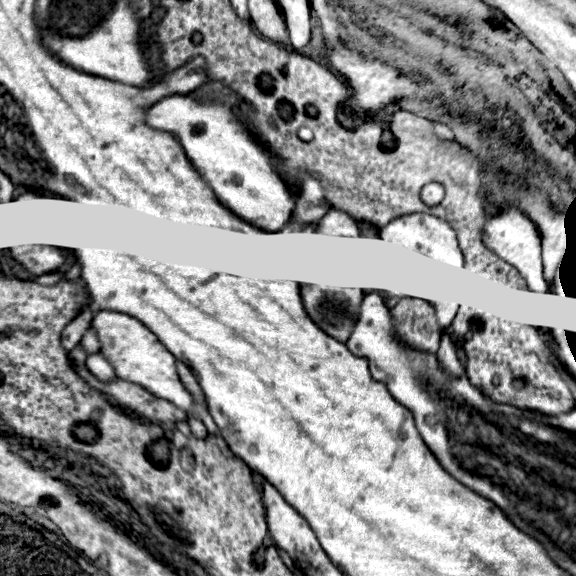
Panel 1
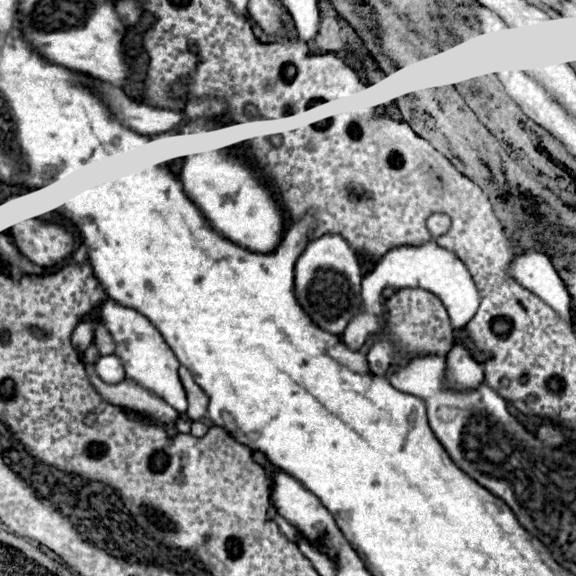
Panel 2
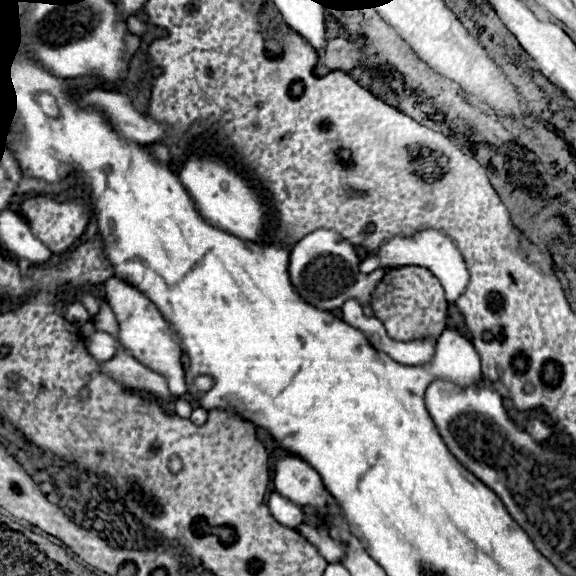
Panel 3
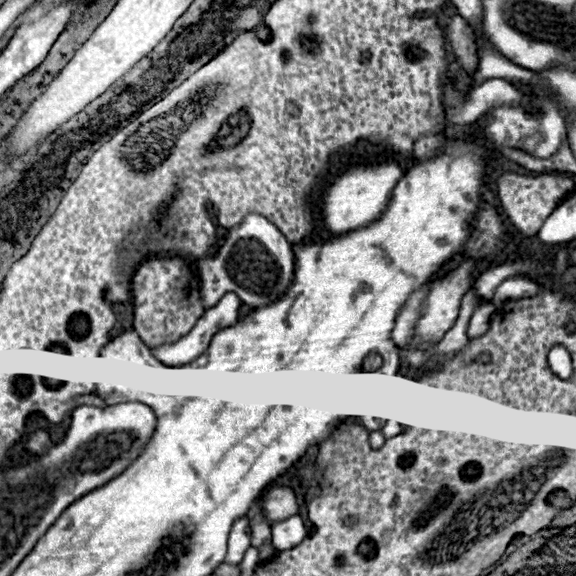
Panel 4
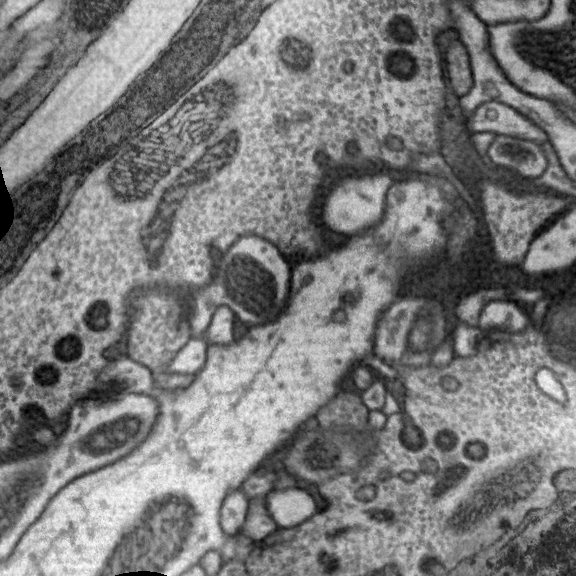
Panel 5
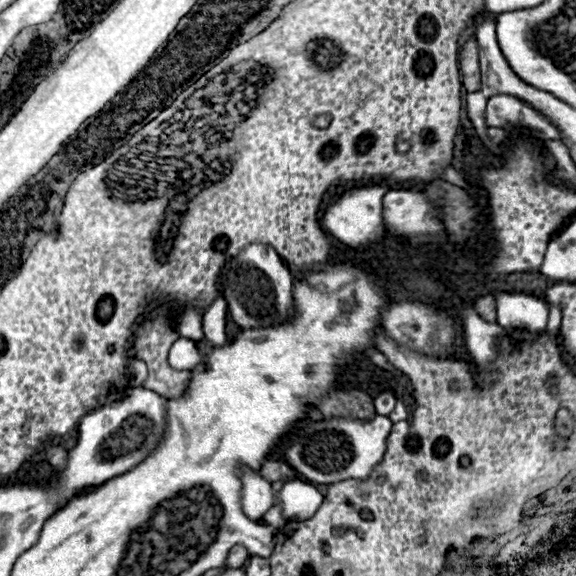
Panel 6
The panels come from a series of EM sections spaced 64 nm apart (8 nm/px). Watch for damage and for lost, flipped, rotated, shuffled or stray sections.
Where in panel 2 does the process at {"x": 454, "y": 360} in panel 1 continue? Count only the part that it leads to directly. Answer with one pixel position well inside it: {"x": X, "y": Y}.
{"x": 464, "y": 373}

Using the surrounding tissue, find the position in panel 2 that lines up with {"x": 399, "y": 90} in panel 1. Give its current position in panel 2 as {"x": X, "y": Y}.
{"x": 406, "y": 109}

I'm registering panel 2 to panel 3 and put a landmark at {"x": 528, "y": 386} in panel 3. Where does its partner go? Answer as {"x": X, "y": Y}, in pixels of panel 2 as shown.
{"x": 532, "y": 398}

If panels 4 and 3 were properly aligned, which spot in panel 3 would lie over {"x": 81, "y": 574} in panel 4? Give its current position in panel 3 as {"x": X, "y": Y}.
{"x": 486, "y": 566}

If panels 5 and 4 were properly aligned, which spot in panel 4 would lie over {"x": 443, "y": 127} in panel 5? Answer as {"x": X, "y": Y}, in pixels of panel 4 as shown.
{"x": 450, "y": 111}

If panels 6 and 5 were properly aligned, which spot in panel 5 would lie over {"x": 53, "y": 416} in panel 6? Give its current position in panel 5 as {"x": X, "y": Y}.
{"x": 44, "y": 409}

